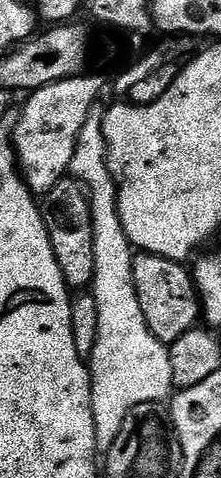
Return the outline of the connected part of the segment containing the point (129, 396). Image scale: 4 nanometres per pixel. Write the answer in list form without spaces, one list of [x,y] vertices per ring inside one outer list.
[[[96,106],[91,110],[88,122],[84,122],[76,142],[76,154],[72,154],[69,175],[82,181],[90,194],[92,206],[92,230],[96,242],[96,274],[92,294],[100,310],[100,330],[96,346],[88,358],[88,367],[96,442],[99,449],[108,450],[112,442],[116,442],[116,434],[120,434],[120,426],[133,408],[165,401],[174,388],[174,379],[167,345],[158,341],[152,330],[148,330],[144,310],[140,310],[140,298],[136,298],[132,278],[136,252],[120,222],[118,187],[106,161],[103,115],[103,109]]]

